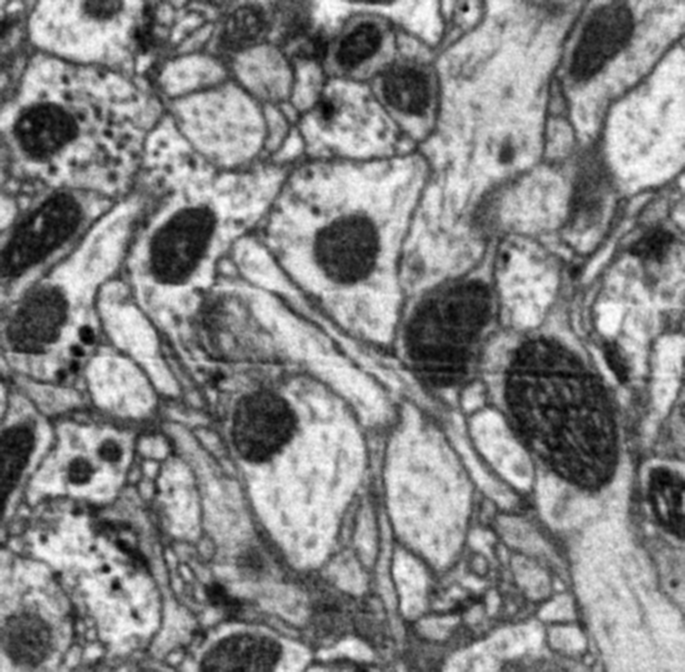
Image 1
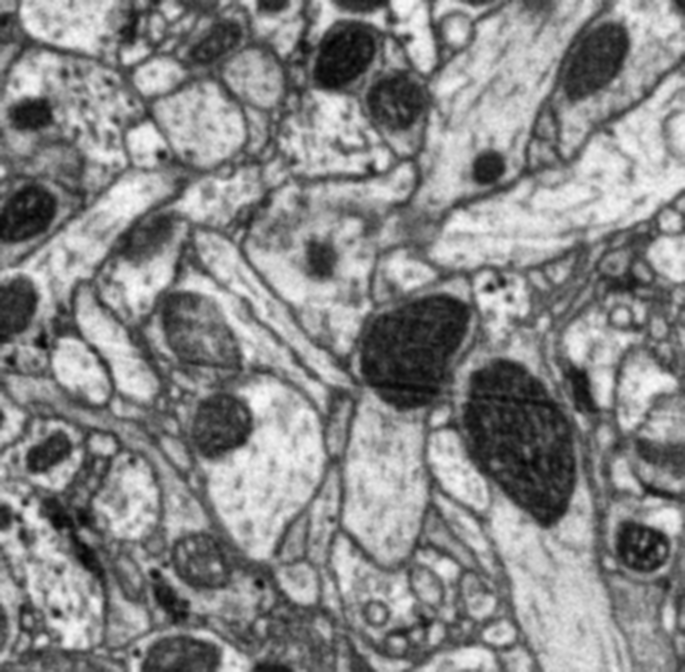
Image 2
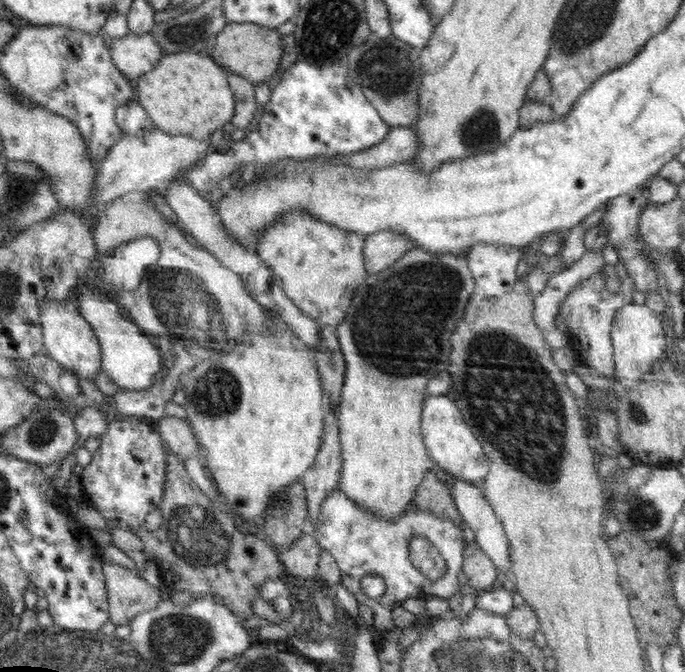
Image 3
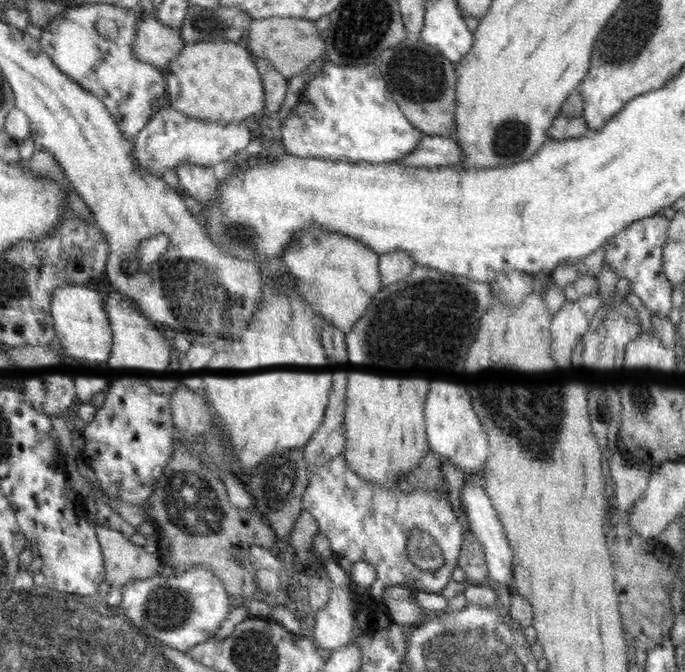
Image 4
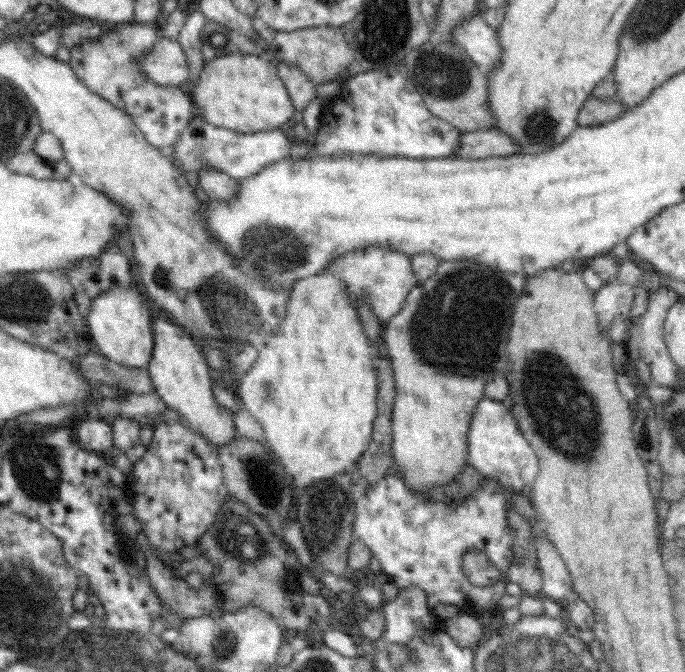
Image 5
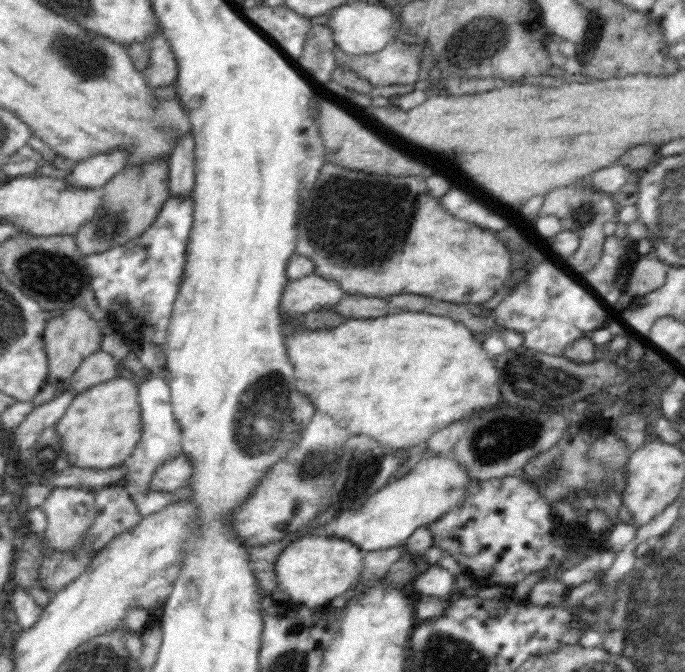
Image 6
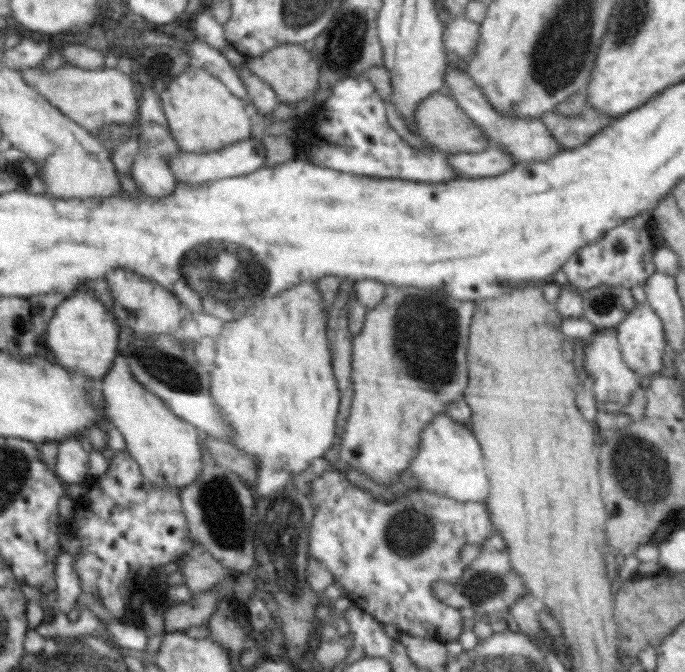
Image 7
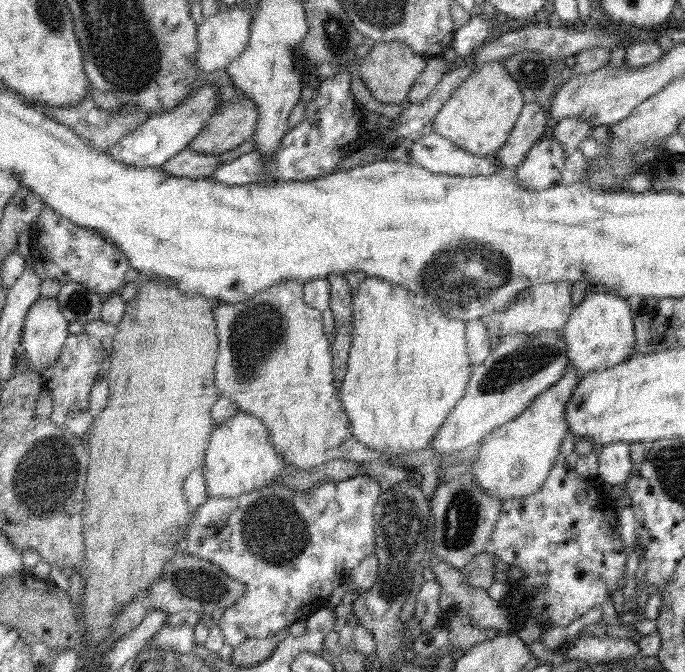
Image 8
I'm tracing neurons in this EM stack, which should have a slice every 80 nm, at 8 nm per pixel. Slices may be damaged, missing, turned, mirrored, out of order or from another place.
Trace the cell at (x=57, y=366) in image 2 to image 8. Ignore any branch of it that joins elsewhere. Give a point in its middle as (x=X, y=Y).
(x=600, y=332)

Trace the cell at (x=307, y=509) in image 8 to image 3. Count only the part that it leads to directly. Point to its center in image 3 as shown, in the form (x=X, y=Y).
(x=363, y=544)

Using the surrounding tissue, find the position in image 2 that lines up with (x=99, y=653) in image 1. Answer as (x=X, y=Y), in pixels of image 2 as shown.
(x=42, y=645)

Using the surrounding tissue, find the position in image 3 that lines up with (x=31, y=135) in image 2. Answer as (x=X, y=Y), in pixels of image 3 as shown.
(x=18, y=115)

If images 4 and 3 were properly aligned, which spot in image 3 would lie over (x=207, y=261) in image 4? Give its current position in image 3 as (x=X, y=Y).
(x=190, y=271)

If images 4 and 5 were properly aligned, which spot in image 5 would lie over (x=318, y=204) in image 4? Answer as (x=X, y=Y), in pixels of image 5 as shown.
(x=350, y=210)

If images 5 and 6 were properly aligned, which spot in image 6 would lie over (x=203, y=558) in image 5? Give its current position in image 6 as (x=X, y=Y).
(x=565, y=510)

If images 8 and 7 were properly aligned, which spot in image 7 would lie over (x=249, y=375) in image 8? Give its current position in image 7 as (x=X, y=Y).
(x=435, y=375)

